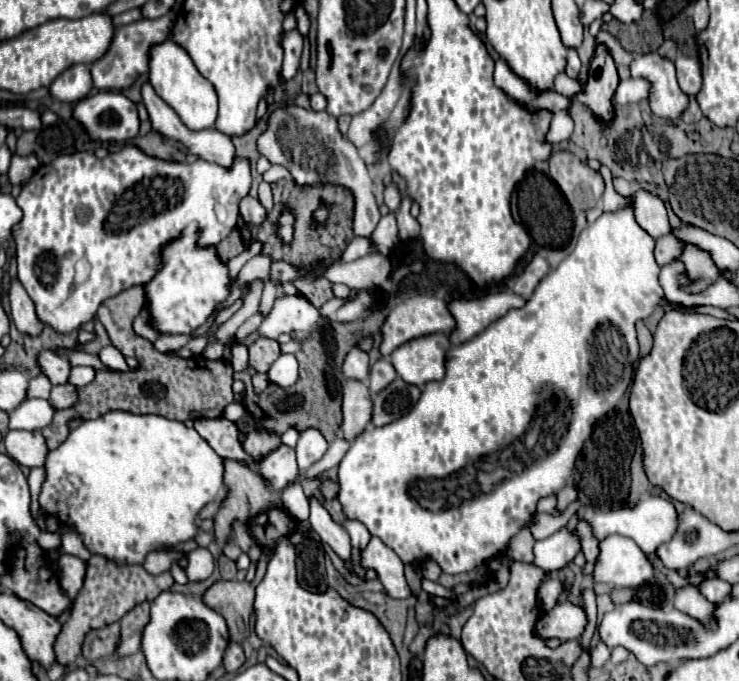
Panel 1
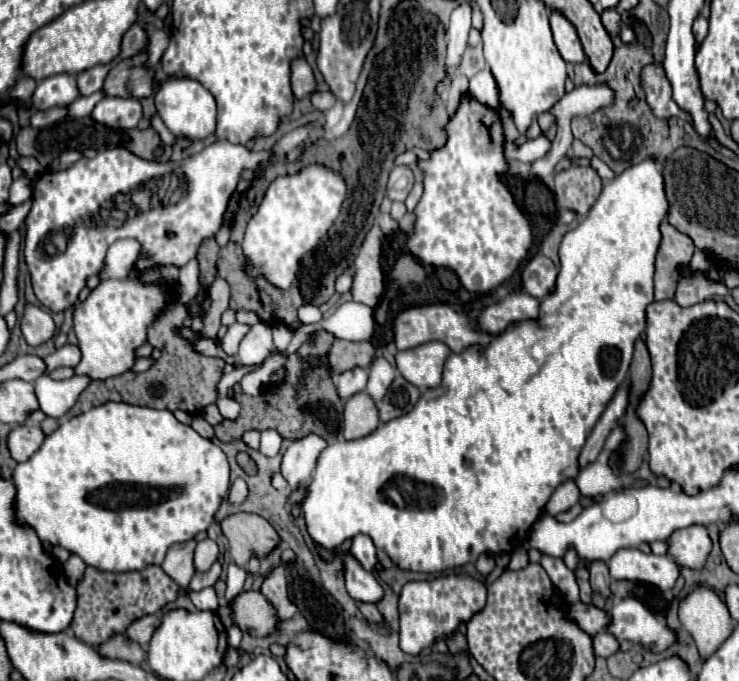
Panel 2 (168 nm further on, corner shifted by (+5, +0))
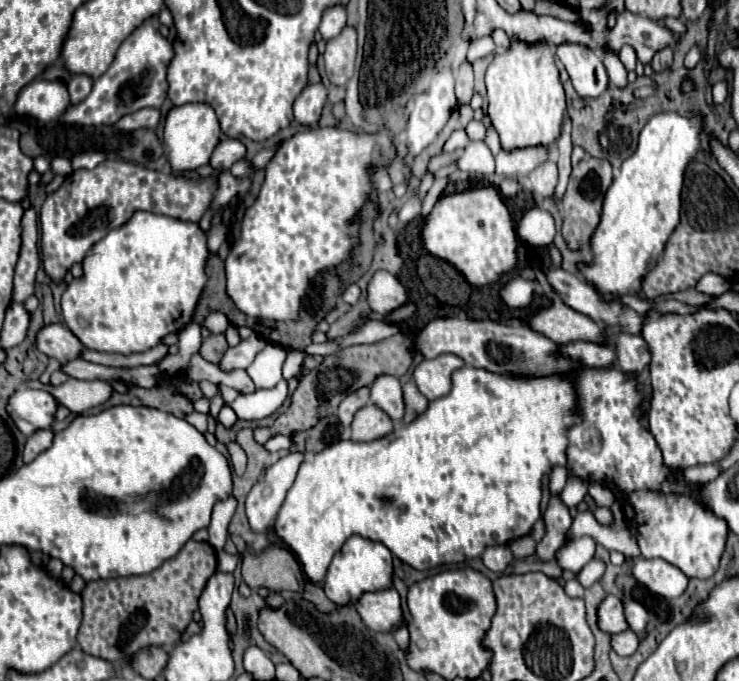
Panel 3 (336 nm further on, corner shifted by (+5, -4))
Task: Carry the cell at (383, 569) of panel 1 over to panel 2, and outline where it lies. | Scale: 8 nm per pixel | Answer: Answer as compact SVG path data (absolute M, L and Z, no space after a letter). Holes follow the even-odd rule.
M444 575L430 581L410 581L400 593L400 649L418 655L440 639L450 639L460 623L468 623L486 605L486 585L470 575Z

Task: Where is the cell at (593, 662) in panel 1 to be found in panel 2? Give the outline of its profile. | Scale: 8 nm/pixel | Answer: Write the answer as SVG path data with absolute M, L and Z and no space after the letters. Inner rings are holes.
M600 631L598 635L594 635L594 651L596 651L596 655L600 655L600 657L610 657L610 655L614 655L618 649L620 649L620 643L618 643L618 639L616 639L612 633Z

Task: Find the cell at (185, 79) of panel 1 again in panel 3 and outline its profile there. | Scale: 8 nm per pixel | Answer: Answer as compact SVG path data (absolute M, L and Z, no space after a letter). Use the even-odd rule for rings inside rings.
M186 103L172 107L164 121L164 145L168 147L168 159L172 169L186 171L196 169L200 165L206 165L210 161L210 153L220 141L220 125L216 119L216 113L206 103Z

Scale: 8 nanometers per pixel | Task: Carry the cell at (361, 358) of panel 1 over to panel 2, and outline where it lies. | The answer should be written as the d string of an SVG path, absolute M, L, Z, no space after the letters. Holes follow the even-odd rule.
M360 367L344 371L344 373L334 377L334 385L336 385L338 397L342 397L342 401L348 401L354 393L364 391L366 381L368 381L368 373L364 369L360 369Z

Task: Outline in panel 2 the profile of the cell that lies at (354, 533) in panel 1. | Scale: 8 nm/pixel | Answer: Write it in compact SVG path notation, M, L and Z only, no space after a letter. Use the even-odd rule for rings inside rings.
M356 535L352 539L352 547L350 547L350 555L366 569L366 571L374 571L376 563L378 563L378 555L376 555L376 547L372 543L372 539L368 535Z

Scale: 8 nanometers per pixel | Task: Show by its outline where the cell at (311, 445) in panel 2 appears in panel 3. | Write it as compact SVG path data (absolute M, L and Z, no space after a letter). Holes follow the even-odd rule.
M288 453L280 457L266 475L252 487L246 499L246 515L252 531L264 533L276 519L290 485L296 481L296 473L304 461L304 453Z

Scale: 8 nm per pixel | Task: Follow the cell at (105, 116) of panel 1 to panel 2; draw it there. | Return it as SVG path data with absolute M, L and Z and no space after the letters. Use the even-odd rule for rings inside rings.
M104 97L100 103L96 103L92 117L98 123L114 129L132 129L142 119L142 105L136 99Z

